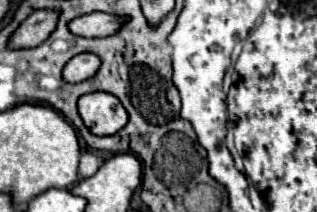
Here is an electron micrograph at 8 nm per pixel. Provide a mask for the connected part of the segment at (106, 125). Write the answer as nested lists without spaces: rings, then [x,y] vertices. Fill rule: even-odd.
[[[87,93],[79,99],[79,115],[85,127],[99,137],[113,135],[127,125],[127,111],[111,93]]]

